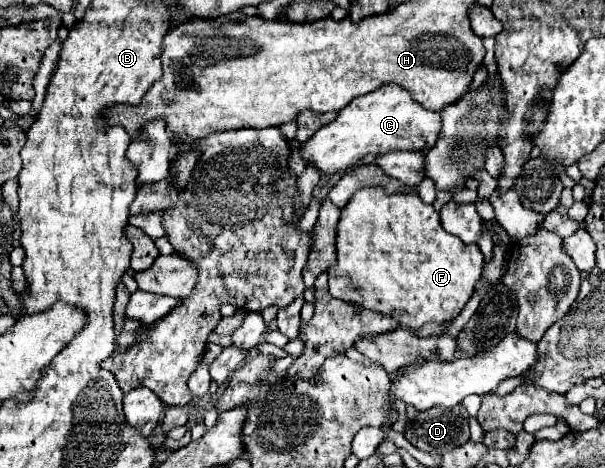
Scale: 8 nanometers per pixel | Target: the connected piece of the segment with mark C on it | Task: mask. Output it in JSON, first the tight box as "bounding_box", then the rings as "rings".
{"bounding_box":[301,86,441,174],"rings":[[[385,86],[383,90],[371,92],[363,98],[355,98],[355,102],[349,102],[343,110],[339,110],[333,122],[323,126],[319,132],[315,132],[315,136],[311,136],[301,146],[301,158],[305,164],[313,164],[319,172],[335,174],[355,166],[367,154],[387,154],[393,150],[429,150],[435,146],[439,132],[441,132],[439,114],[423,110],[423,106],[419,106],[417,102],[411,102],[407,90],[399,90],[397,86]]]}

